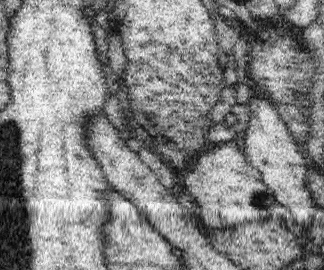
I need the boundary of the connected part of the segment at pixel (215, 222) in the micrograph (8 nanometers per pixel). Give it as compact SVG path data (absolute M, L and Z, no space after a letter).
M234 141L216 144L212 150L202 153L192 172L184 174L182 190L189 193L197 204L197 218L203 228L209 233L229 232L242 227L242 224L266 223L274 210L273 193L266 188L261 173L255 169L244 155L242 148Z

